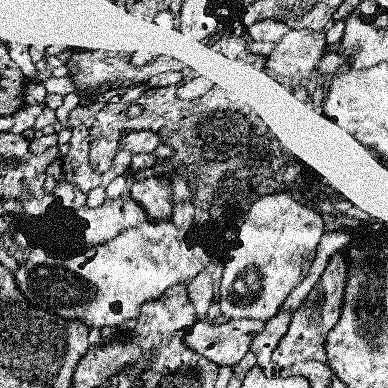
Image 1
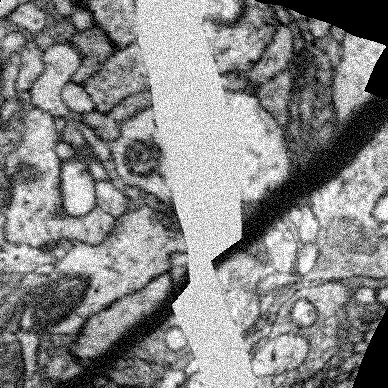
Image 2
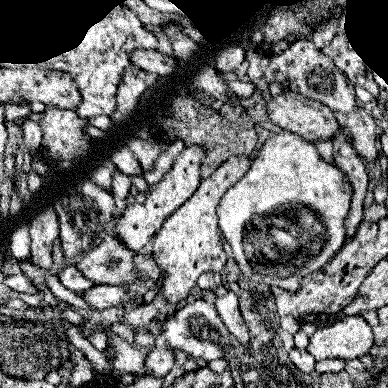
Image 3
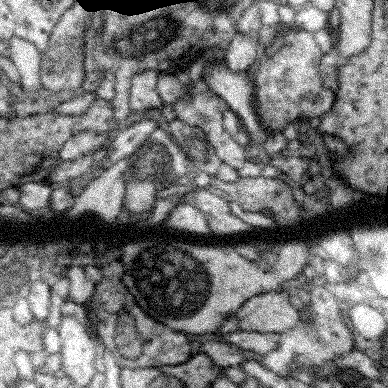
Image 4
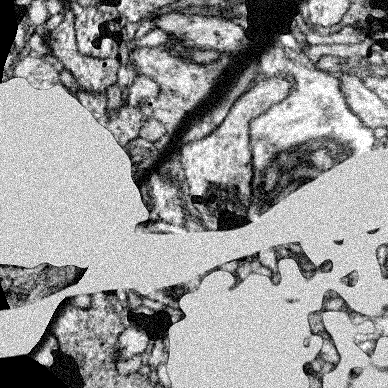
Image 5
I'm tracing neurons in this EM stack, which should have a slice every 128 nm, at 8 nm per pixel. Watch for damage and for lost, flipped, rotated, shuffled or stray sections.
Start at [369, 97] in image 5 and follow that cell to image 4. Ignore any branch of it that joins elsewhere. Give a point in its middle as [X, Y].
[268, 313]

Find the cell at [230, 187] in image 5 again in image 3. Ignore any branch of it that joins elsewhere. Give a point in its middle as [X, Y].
[192, 239]

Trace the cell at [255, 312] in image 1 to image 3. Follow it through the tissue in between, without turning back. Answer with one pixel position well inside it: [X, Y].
[291, 174]

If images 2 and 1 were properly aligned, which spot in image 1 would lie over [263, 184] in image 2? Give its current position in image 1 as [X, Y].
[267, 205]

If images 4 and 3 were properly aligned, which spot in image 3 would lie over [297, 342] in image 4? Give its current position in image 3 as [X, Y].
[335, 98]

